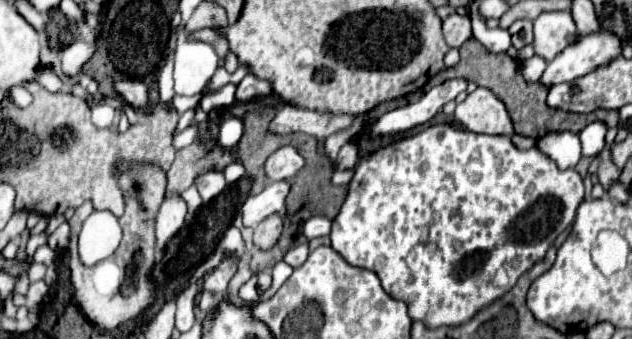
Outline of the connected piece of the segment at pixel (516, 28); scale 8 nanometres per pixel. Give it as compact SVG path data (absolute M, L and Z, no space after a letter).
M531 20L513 22L511 28L509 28L509 34L511 34L511 40L513 40L515 48L523 48L523 46L531 44L533 42L533 24L531 24Z

